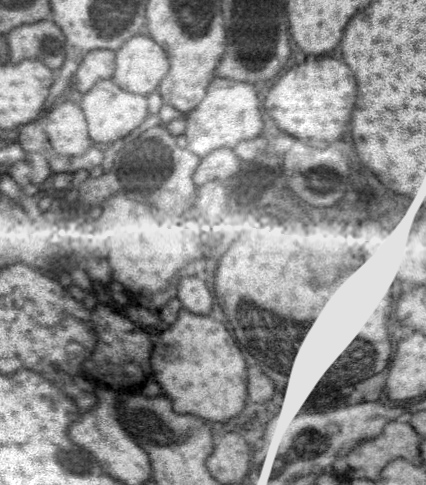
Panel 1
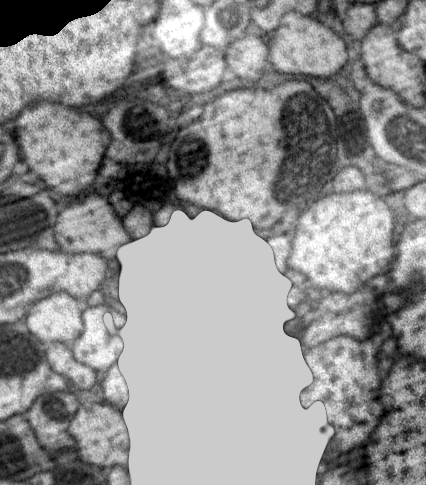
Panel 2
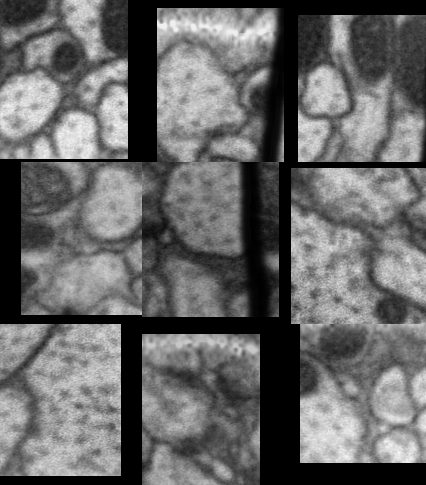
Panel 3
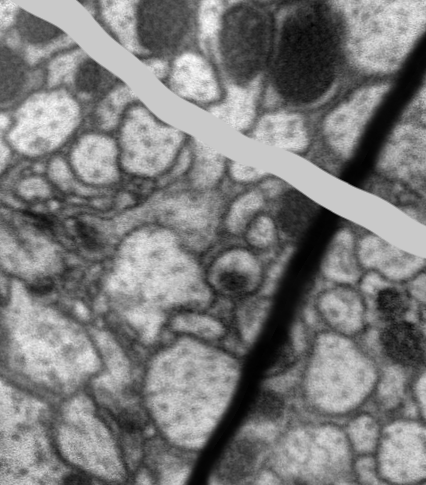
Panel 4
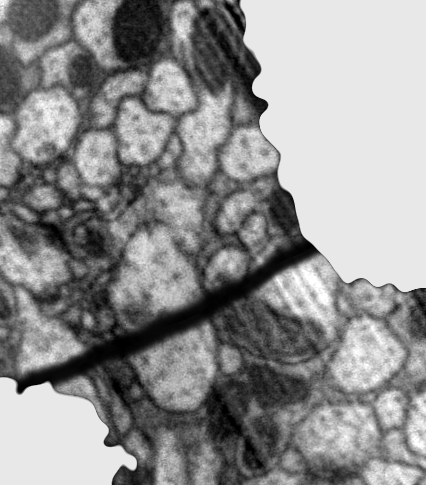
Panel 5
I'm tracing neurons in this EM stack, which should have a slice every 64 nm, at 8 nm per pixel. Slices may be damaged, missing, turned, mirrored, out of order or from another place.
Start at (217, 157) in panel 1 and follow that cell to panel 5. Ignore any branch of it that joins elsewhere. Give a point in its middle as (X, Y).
(237, 208)

